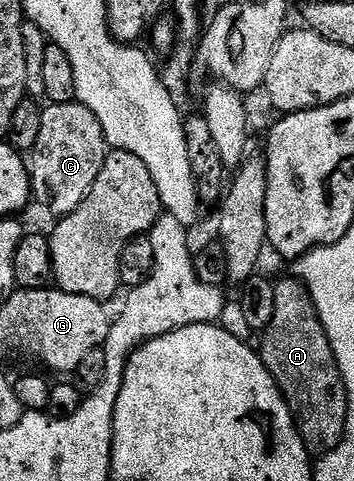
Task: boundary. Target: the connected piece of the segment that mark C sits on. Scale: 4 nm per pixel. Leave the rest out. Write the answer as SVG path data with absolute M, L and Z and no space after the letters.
M77 101L45 105L42 128L39 129L37 143L30 151L33 195L41 198L56 216L74 212L74 208L86 200L94 180L98 180L98 172L102 172L102 164L109 152L102 124L90 108Z

